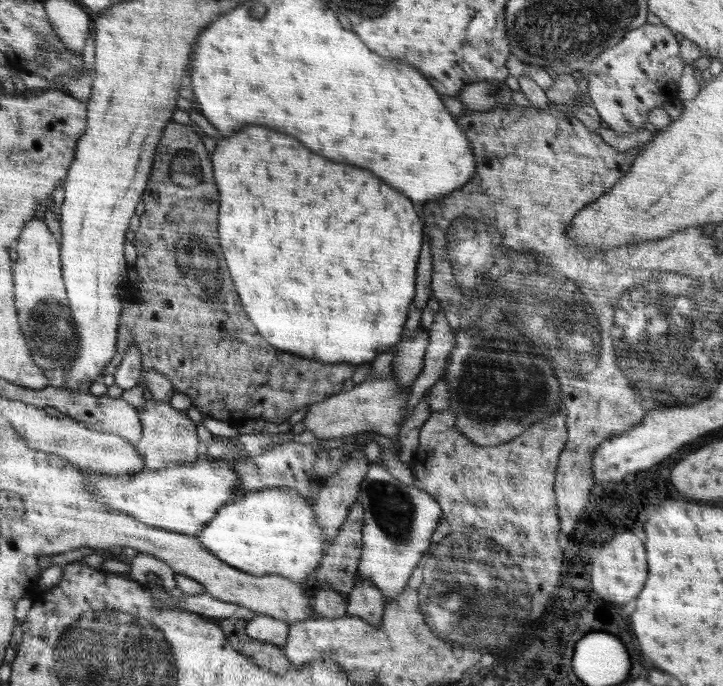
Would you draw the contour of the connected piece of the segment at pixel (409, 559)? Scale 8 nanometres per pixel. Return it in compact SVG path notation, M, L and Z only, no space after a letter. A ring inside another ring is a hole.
M370 463L357 500L365 514L357 576L371 580L380 589L385 602L390 602L404 590L422 554L427 552L441 508L430 494L414 484L406 485L394 479L378 463Z

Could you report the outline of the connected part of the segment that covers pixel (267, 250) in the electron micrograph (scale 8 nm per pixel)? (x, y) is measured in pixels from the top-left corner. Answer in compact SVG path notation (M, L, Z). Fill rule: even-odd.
M248 126L244 128L242 132L234 134L234 136L228 136L224 140L220 140L220 144L216 146L216 154L212 154L212 164L214 164L214 178L216 178L216 184L218 184L218 192L220 192L220 216L218 216L218 234L220 234L220 246L224 250L224 258L226 258L226 268L230 270L232 274L232 280L234 280L234 286L236 286L236 292L240 294L240 300L242 300L242 306L244 310L248 312L250 320L256 328L258 328L258 334L272 346L280 348L280 350L288 350L288 352L296 352L296 354L302 354L302 356L312 356L312 359L322 361L323 363L351 363L353 366L358 366L363 363L371 363L374 361L380 353L386 352L391 346L396 345L402 337L402 330L404 330L404 322L408 318L408 308L414 300L414 276L416 276L416 262L418 262L418 256L420 256L420 248L422 248L422 222L418 218L418 214L414 212L414 206L412 202L396 192L394 188L390 188L388 184L380 182L372 172L368 170L362 170L362 168L354 168L350 164L336 164L336 162L330 162L322 156L316 156L314 152L310 152L308 148L304 148L304 144L292 136L286 136L286 134L280 134L280 132L272 132L268 128L262 128L262 126Z

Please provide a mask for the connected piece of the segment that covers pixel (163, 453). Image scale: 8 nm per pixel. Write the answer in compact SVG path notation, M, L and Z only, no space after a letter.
M147 394L145 405L138 412L143 429L135 449L143 458L144 471L158 471L168 468L169 465L192 463L200 458L200 442L196 433L198 424L184 411L174 409L170 401L154 401L153 397Z

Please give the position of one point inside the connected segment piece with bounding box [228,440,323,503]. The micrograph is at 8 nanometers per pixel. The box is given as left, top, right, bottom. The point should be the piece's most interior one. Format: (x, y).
(290, 464)

